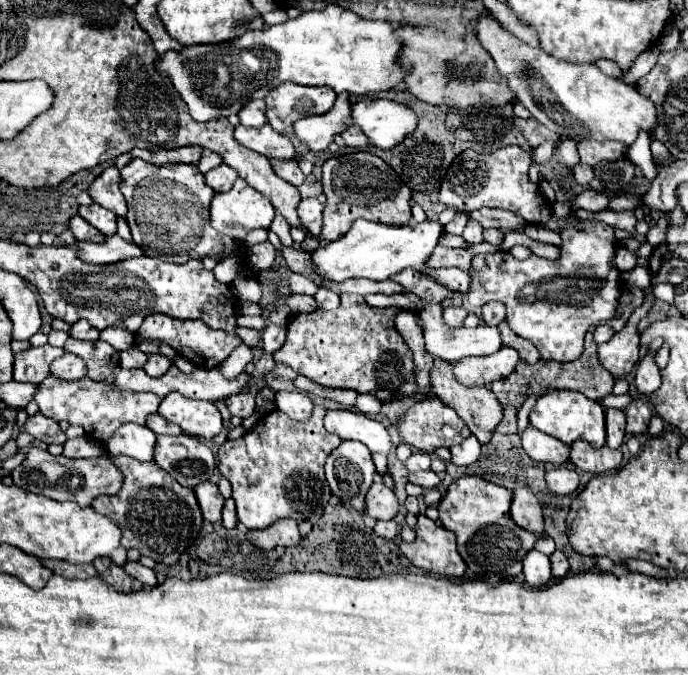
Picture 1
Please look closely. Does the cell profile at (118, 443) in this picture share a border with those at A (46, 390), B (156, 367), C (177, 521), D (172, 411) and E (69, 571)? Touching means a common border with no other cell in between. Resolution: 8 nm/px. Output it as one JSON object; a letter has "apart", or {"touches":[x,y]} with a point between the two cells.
{"A":{"touches":[121,426]},"B":"apart","C":{"touches":[131,457]},"D":"apart","E":"apart"}

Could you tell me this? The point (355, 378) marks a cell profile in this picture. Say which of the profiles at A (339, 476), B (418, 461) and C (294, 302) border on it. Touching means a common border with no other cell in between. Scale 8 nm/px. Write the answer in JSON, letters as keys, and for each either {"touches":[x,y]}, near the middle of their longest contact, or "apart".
{"A":"apart","B":"apart","C":{"touches":[305,312]}}

